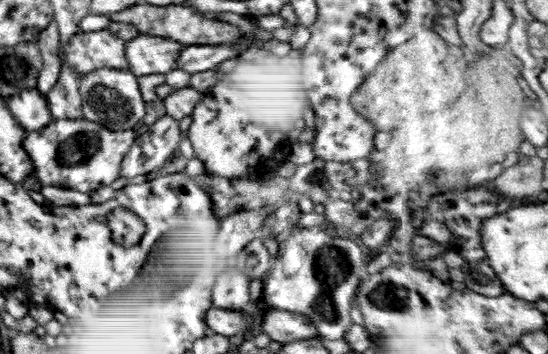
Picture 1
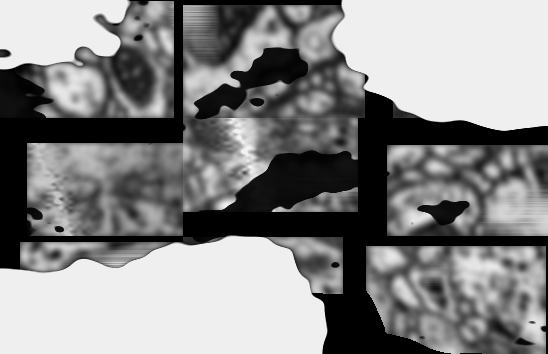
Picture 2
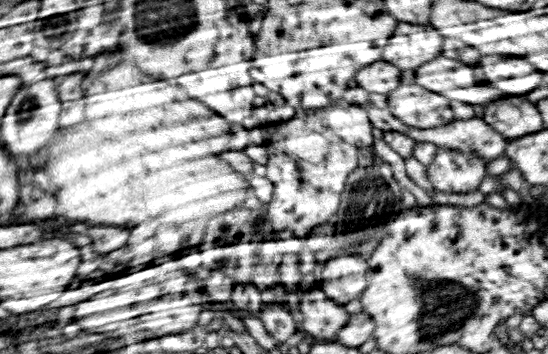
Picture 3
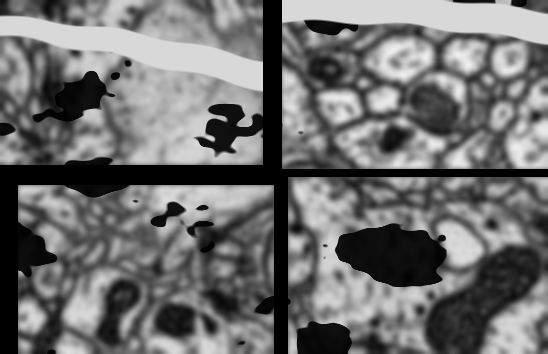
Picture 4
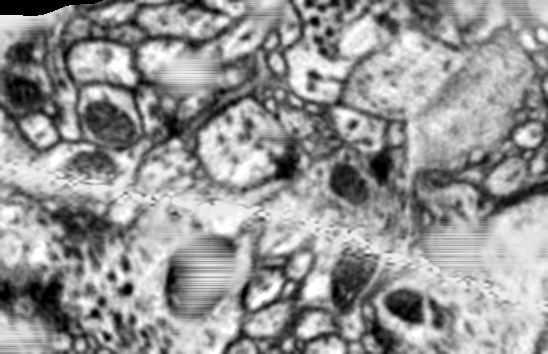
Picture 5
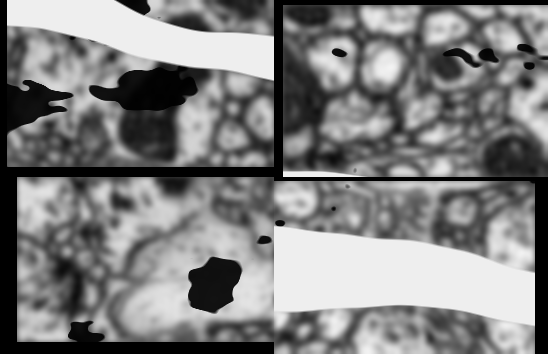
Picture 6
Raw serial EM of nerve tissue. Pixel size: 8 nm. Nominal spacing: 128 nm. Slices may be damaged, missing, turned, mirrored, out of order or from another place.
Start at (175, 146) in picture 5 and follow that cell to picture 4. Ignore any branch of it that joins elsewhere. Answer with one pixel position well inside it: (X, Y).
(457, 163)

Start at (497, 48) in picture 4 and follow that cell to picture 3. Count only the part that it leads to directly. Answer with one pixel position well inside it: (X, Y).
(380, 78)

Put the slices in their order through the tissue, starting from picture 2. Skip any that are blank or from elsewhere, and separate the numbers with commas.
2, 5, 1, 4, 6, 3

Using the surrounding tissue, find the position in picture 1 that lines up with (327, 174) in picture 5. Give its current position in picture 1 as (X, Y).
(311, 171)

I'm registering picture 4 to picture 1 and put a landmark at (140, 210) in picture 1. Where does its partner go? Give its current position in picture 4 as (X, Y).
(473, 227)

